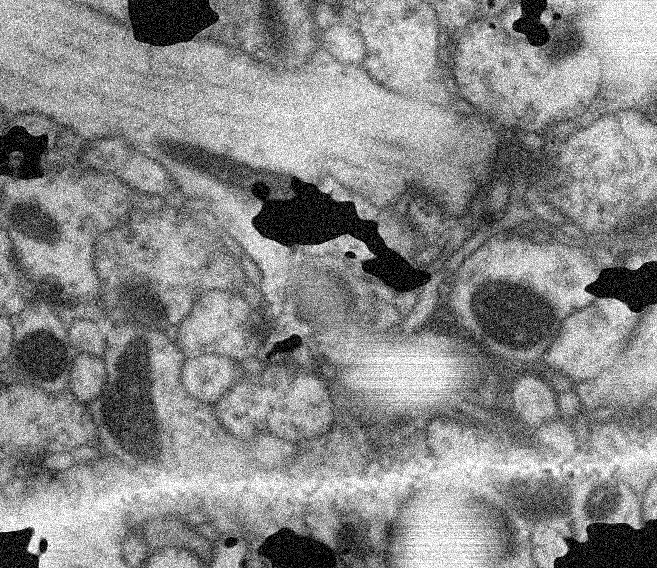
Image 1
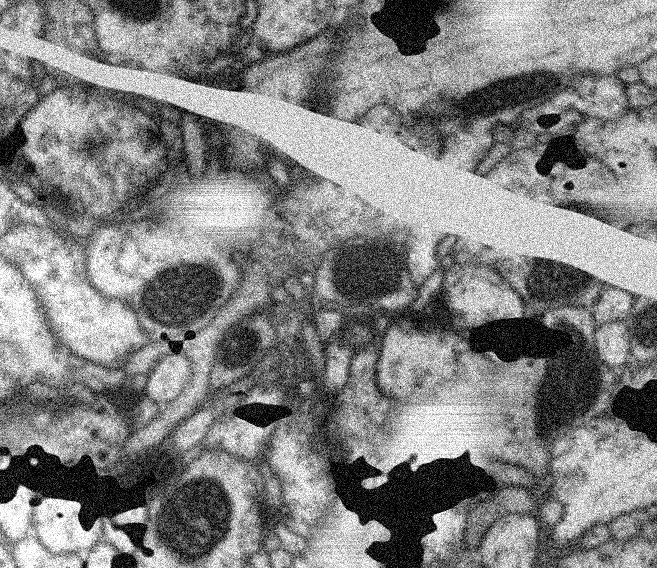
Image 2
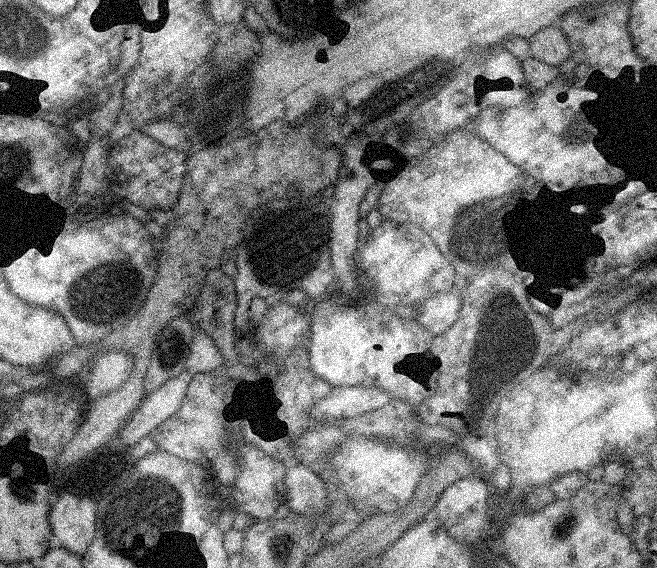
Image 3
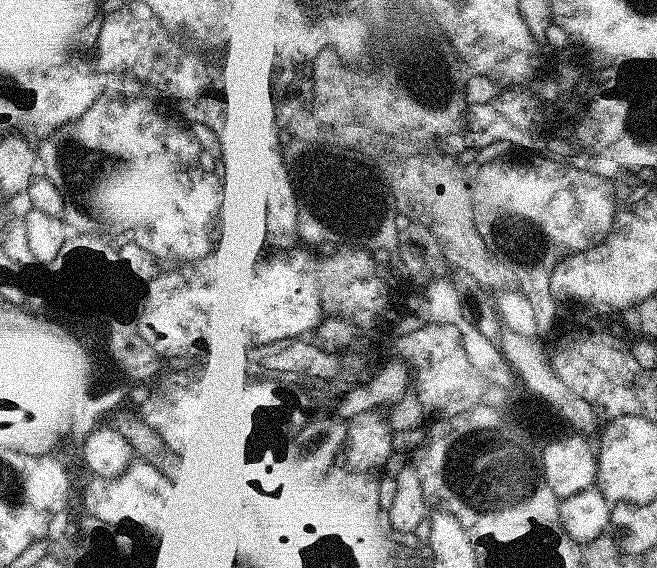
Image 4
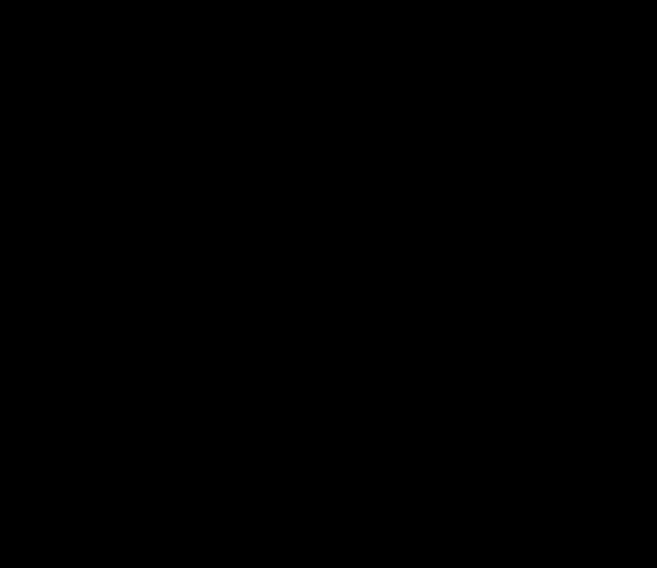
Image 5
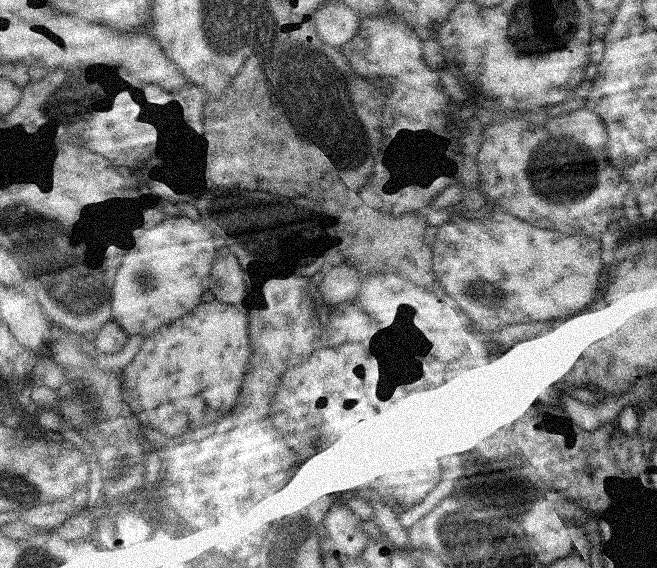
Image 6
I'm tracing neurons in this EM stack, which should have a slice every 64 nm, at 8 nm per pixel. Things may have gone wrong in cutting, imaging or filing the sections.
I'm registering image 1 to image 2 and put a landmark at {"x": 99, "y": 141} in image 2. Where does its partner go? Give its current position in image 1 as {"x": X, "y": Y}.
{"x": 594, "y": 166}

